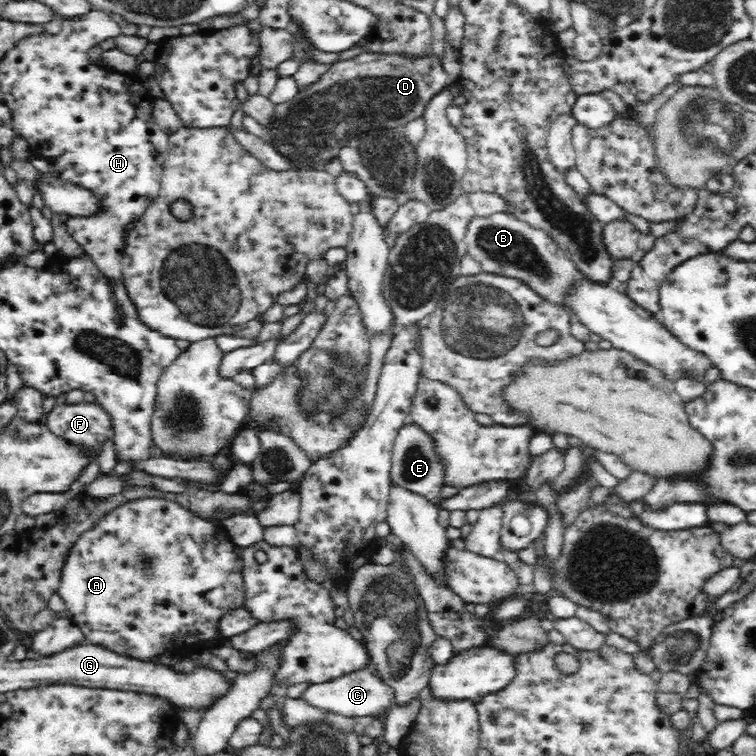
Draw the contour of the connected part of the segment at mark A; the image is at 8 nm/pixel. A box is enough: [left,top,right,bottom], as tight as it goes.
[57,497,244,661]

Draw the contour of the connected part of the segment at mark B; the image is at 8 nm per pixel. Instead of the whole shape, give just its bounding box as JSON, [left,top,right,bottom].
[464,213,581,307]

